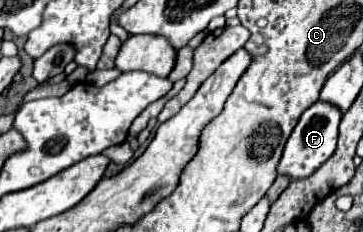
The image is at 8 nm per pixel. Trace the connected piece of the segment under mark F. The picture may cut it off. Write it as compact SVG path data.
M314 102L298 120L294 132L290 134L282 160L278 164L278 172L280 174L288 174L290 178L306 178L310 176L318 166L322 166L330 154L334 154L336 150L336 138L338 138L338 124L342 120L342 112L336 110L336 106L328 104L328 102Z

